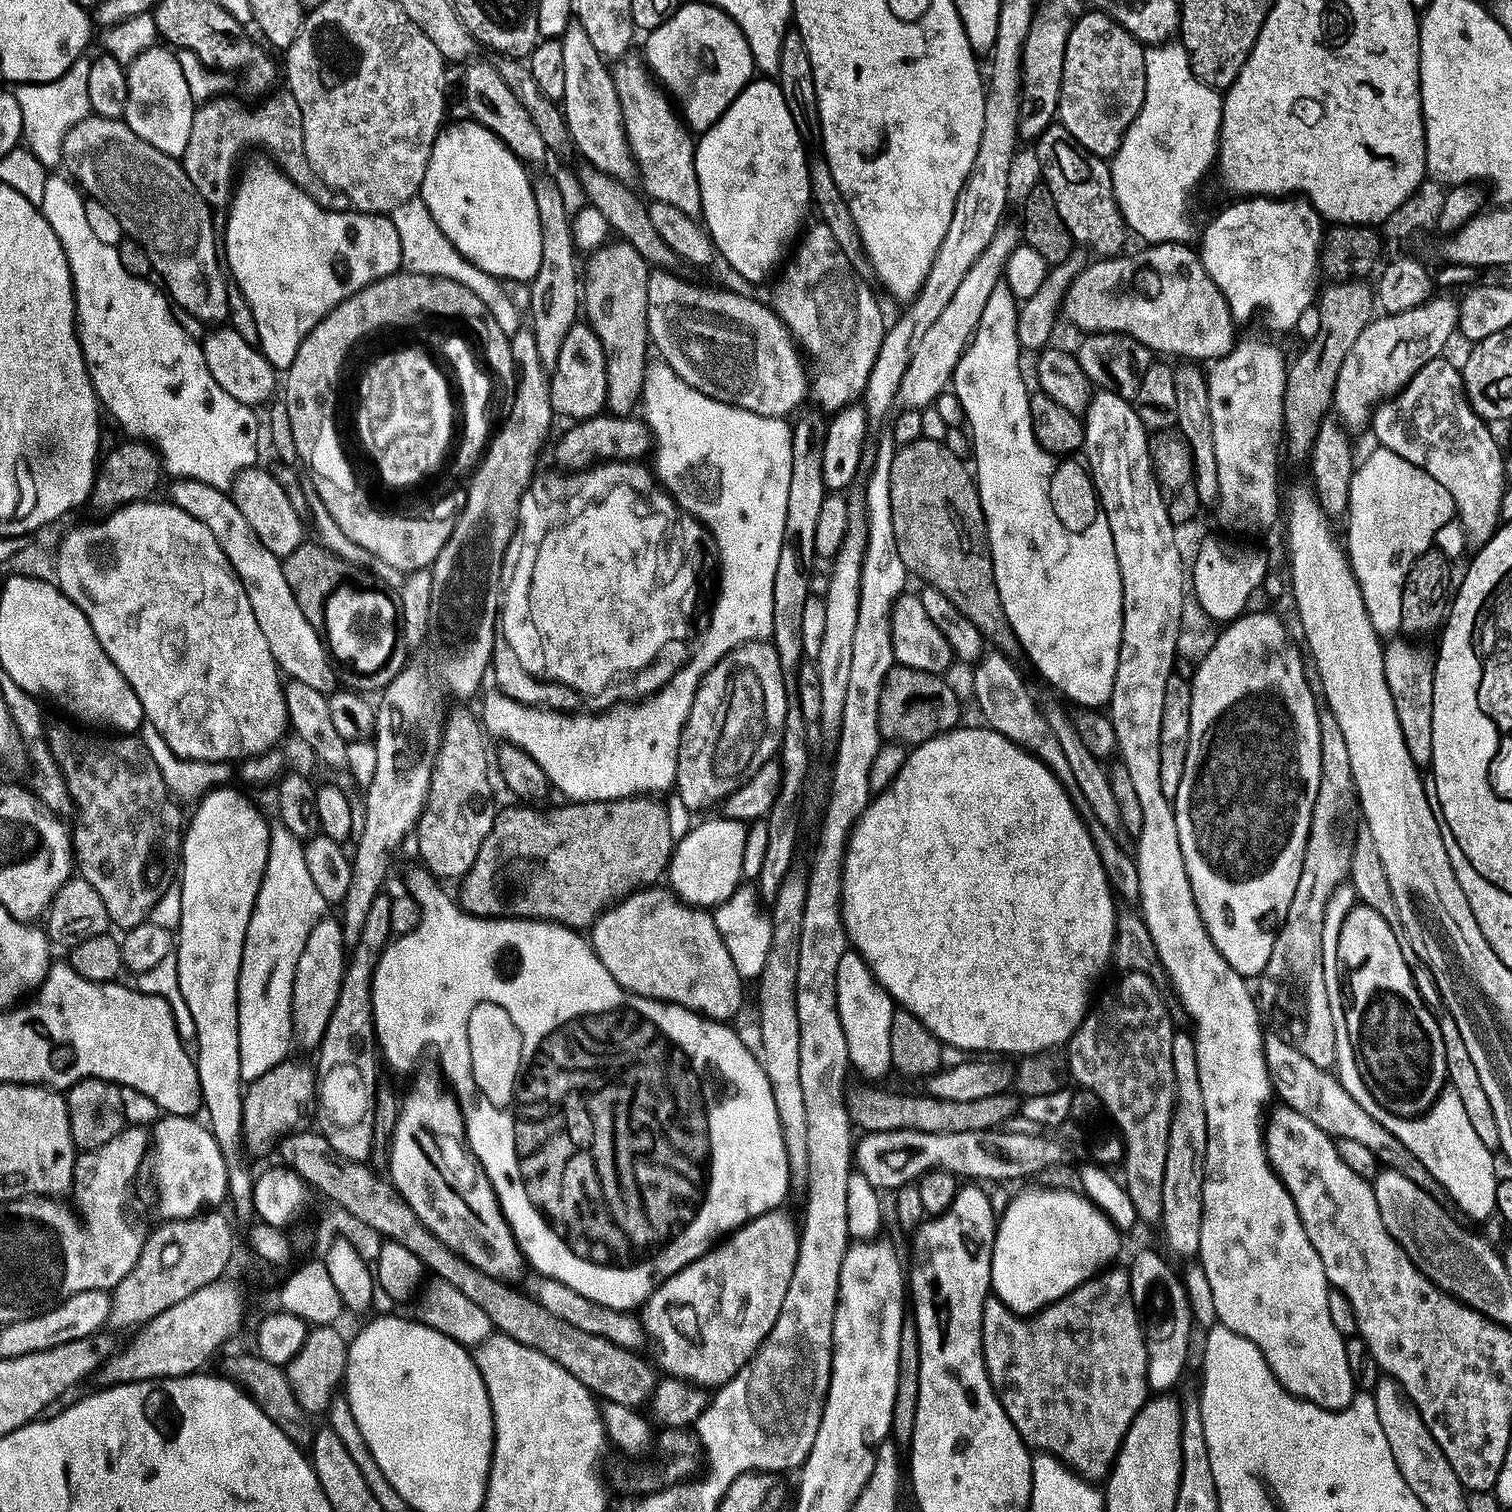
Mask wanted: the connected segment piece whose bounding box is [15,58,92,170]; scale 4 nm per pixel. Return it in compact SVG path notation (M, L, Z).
M80 60L62 78L49 84L22 84L15 89L18 106L22 106L24 140L26 147L36 155L38 162L49 170L56 170L64 162L66 134L92 115L90 106L90 66L92 60Z

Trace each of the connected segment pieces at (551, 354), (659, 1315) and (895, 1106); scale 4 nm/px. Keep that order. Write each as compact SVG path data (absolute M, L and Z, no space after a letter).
M537 177L533 181L539 221L542 223L542 265L531 281L532 302L529 310L532 331L538 342L538 354L547 369L553 369L560 358L564 341L577 323L582 312L582 284L578 274L578 249L572 232L572 216L563 192L550 178Z
M784 1210L768 1212L736 1229L711 1252L657 1288L642 1309L642 1323L651 1346L656 1347L659 1371L665 1377L684 1380L705 1390L719 1390L730 1383L752 1361L782 1314L798 1262L801 1237L797 1222Z
M868 1086L872 1088L856 1088L854 1087L847 1093L847 1104L849 1114L852 1118L852 1123L857 1129L861 1128L861 1133L867 1134L869 1132L901 1132L902 1130L910 1130L911 1132L921 1132L922 1134L970 1134L971 1132L990 1132L993 1130L1003 1129L1005 1126L1011 1125L1012 1121L1017 1119L1021 1115L1021 1101L1015 1100L1015 1095L1005 1094L1003 1096L995 1096L994 1098L982 1098L982 1102L946 1102L942 1098L934 1098L927 1094L921 1094L921 1096L898 1096L892 1092L879 1092L879 1087Z

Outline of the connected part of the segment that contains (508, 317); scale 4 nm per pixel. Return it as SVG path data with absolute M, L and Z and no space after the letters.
M422 198L406 202L406 206L398 206L398 210L392 212L390 219L394 222L394 230L398 230L398 242L402 242L403 267L407 271L414 274L426 274L434 278L450 278L450 282L458 282L459 285L466 286L466 290L470 290L472 293L478 294L478 298L482 298L488 312L494 314L498 326L502 326L506 335L513 337L521 331L522 314L506 298L501 281L471 264L450 243L442 234L442 230L438 230L438 224L426 210L426 202Z

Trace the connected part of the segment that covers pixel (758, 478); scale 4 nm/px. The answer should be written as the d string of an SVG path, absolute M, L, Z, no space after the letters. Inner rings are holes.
M663 362L653 363L646 374L644 399L642 401L642 419L648 425L648 431L654 437L654 456L656 454L654 475L657 481L665 489L673 490L672 488L676 488L674 499L679 504L680 510L688 513L689 516L696 517L707 528L709 534L712 535L718 553L718 594L720 590L720 597L715 597L714 607L710 612L712 621L709 622L708 629L705 630L704 637L701 638L700 645L697 646L696 653L692 656L692 661L689 664L687 661L681 667L678 675L664 684L655 694L641 699L637 703L641 703L637 708L631 708L628 702L624 702L621 703L624 704L621 708L612 708L605 716L565 714L563 712L554 712L547 708L532 708L529 704L520 704L517 700L511 700L509 696L504 695L499 690L492 690L492 693L485 698L484 716L482 712L482 724L489 737L497 736L500 739L498 741L507 742L509 745L521 748L545 771L551 787L557 793L560 791L562 795L569 796L569 801L581 804L599 804L610 800L631 800L639 797L641 794L660 794L656 792L664 792L667 788L669 790L675 789L678 762L680 761L680 743L684 737L684 728L688 724L690 710L694 706L694 698L698 694L700 683L704 681L706 674L710 674L710 670L714 670L714 666L718 666L718 662L722 658L726 658L734 650L738 650L744 644L771 641L774 634L774 577L778 575L778 557L782 555L782 538L786 534L787 503L790 502L791 471L793 469L793 425L787 419L775 420L774 418L766 418L765 416L759 416L753 412L747 412L741 408L718 402L714 398L694 390L686 382L682 382L682 378L678 378L678 374L674 374L672 367Z

